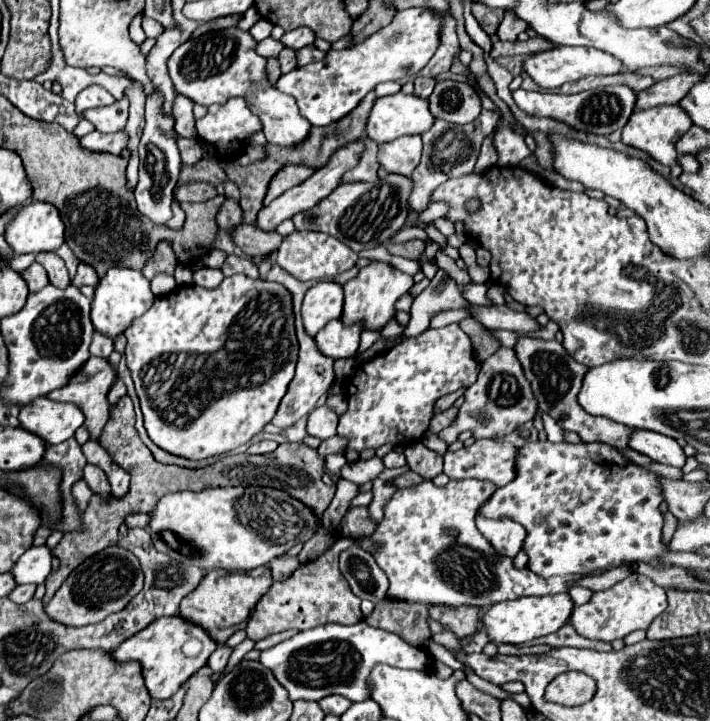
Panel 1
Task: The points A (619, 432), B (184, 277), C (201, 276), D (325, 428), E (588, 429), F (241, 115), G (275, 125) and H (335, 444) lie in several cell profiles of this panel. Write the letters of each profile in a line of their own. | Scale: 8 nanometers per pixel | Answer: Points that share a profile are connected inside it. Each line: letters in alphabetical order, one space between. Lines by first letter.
A E
B
C
D
F
G
H

